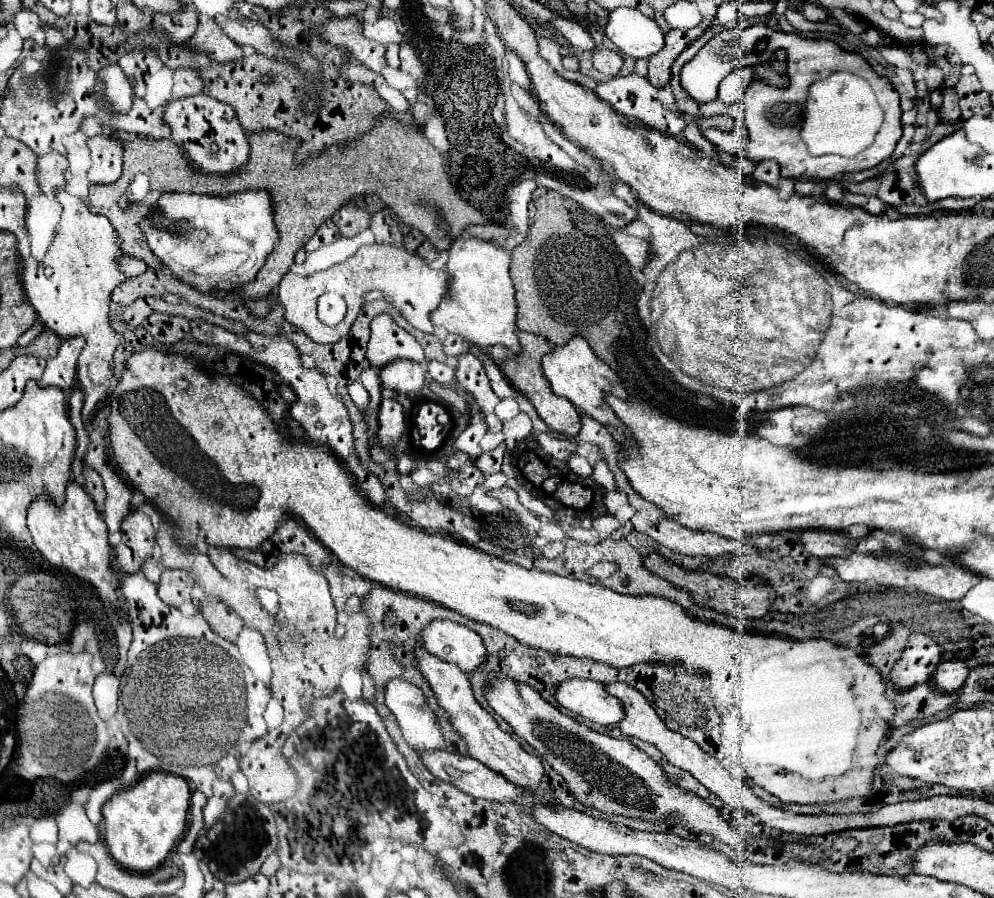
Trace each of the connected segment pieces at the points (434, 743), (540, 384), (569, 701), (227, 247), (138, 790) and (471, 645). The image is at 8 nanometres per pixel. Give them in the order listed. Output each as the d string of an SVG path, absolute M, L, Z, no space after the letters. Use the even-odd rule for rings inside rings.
M390 680L386 686L386 706L392 710L392 714L398 720L398 726L402 730L404 740L418 752L426 750L444 750L446 742L442 736L442 728L438 724L438 718L430 704L426 702L426 696L420 692L420 688L404 682L404 680Z
M518 330L518 340L520 340L520 354L514 354L510 352L508 348L504 346L492 346L488 348L488 356L494 360L494 364L500 368L500 372L506 376L506 380L518 388L520 394L524 394L536 408L538 416L546 422L546 426L550 430L556 430L556 432L562 432L566 436L576 436L580 432L580 414L576 412L576 408L568 402L568 398L560 398L560 396L554 396L552 390L550 390L550 384L548 380L544 378L542 374L542 366L540 366L540 360L544 354L548 354L554 346L540 338L540 336L534 336L534 334L528 334L528 332L522 332Z
M566 680L556 690L556 700L566 710L582 716L588 722L600 724L600 726L620 726L620 720L624 720L624 708L616 696L606 692L604 684L592 682L592 680Z
M244 190L228 196L164 192L156 212L150 212L140 222L140 230L162 266L174 278L204 294L232 294L236 288L252 282L280 238L268 190ZM154 214L162 214L164 220L172 222L174 230L154 226ZM184 224L188 226L186 232Z
M152 772L130 788L114 794L102 808L104 838L110 854L126 870L150 872L164 864L186 828L190 788L182 776Z
M434 620L422 632L428 652L456 664L464 674L474 674L488 660L482 638L452 620Z

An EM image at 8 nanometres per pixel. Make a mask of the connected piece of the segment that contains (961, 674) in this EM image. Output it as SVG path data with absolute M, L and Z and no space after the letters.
M962 660L940 662L940 666L934 672L934 684L942 692L956 692L964 684L968 672L970 670L968 670L968 666Z

